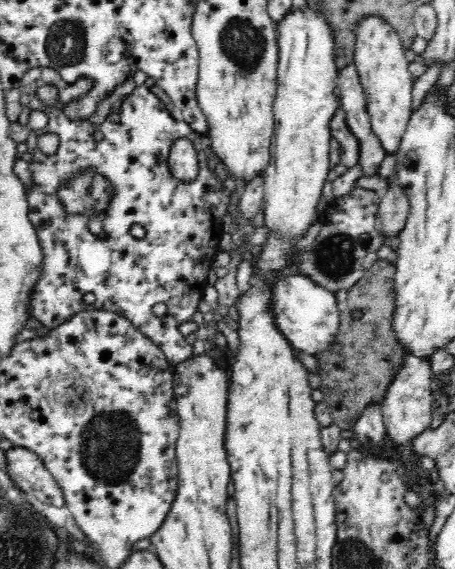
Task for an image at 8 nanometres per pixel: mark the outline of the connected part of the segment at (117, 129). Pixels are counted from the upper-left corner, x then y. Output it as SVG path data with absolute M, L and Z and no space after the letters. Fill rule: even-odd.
M38 67L27 70L20 80L18 93L21 95L21 113L19 123L26 127L29 114L32 110L40 110L48 116L48 123L42 130L28 132L26 138L27 150L32 154L32 162L29 163L30 172L34 184L29 190L26 189L28 201L28 218L38 232L38 241L42 247L42 266L38 280L34 288L30 290L28 298L28 318L40 320L43 326L50 329L56 328L63 321L67 321L74 313L82 309L109 309L120 316L132 320L146 336L153 340L166 354L172 366L187 360L193 356L192 345L186 342L186 337L178 330L183 322L192 321L194 312L198 310L204 291L208 287L208 272L213 266L214 257L219 248L225 244L226 237L222 231L222 219L227 214L227 206L231 199L231 192L223 187L222 181L208 168L207 156L202 148L202 135L197 133L188 123L183 120L177 121L168 111L165 103L161 101L152 90L144 84L137 86L133 92L123 100L119 110L108 114L106 120L100 126L92 126L88 119L90 116L78 116L78 120L72 120L62 108L56 109L44 105L38 97L36 90L42 84L53 84L58 87L60 102L78 103L83 96L92 92L94 84L77 80L66 82L57 73L55 68ZM94 130L100 130L104 134L101 140L94 138ZM46 132L55 132L59 135L59 148L56 154L42 154L38 149L38 136ZM178 139L188 139L194 145L198 158L198 174L194 180L180 180L173 175L169 167L170 149L173 142ZM84 168L95 168L106 178L110 178L116 196L110 202L110 218L104 220L106 236L90 234L86 229L88 218L82 215L66 217L66 211L56 197L56 186L72 178L72 174L82 172ZM140 224L146 235L144 238L134 238L130 234L130 226ZM159 302L167 305L167 312L159 317L152 312L152 307Z

